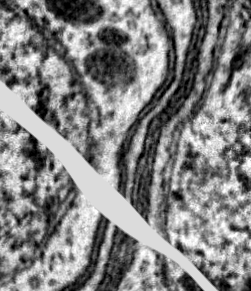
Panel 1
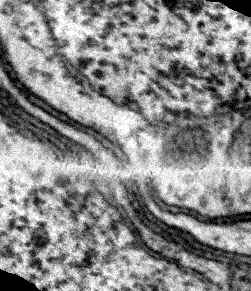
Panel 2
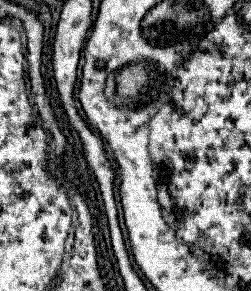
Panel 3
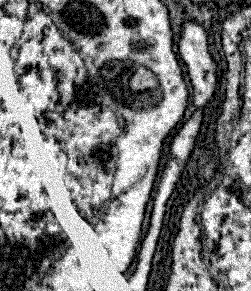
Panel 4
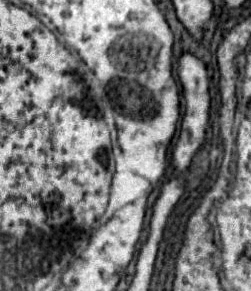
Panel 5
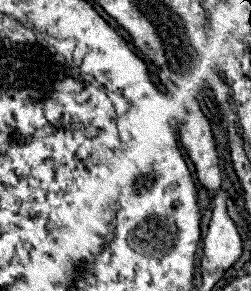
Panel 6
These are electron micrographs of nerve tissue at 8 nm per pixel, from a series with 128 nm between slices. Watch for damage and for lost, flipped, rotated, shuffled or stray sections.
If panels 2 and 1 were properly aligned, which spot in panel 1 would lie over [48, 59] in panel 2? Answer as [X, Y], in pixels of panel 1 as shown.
[64, 254]

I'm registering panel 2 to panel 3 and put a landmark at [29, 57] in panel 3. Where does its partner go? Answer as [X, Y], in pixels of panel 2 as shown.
[177, 268]

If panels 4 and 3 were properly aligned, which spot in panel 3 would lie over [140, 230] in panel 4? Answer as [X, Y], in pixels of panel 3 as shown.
[121, 236]

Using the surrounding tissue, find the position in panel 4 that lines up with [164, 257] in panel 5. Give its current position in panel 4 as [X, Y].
[173, 252]

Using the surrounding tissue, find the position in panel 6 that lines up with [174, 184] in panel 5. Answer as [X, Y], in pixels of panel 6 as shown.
[166, 93]

